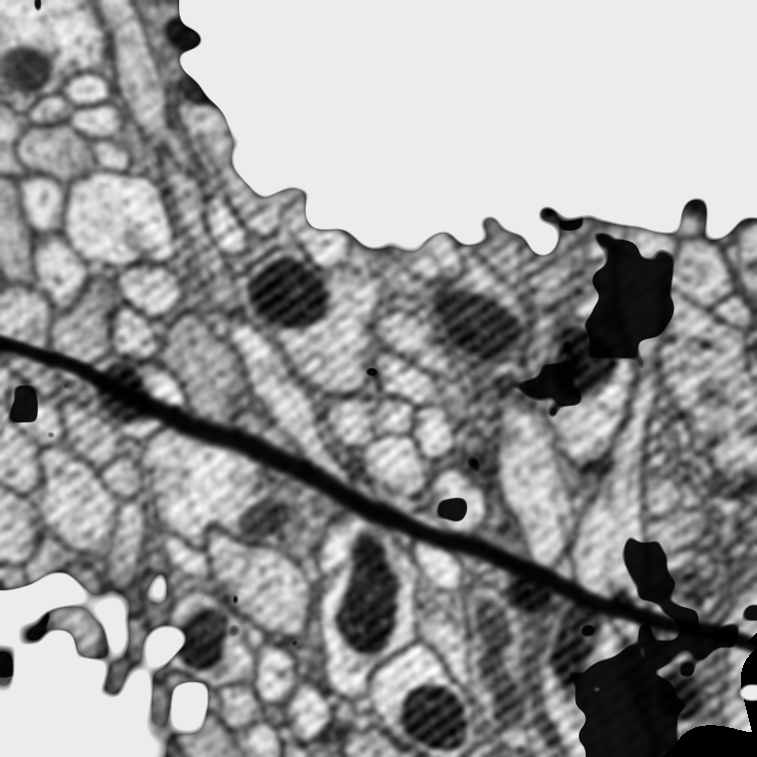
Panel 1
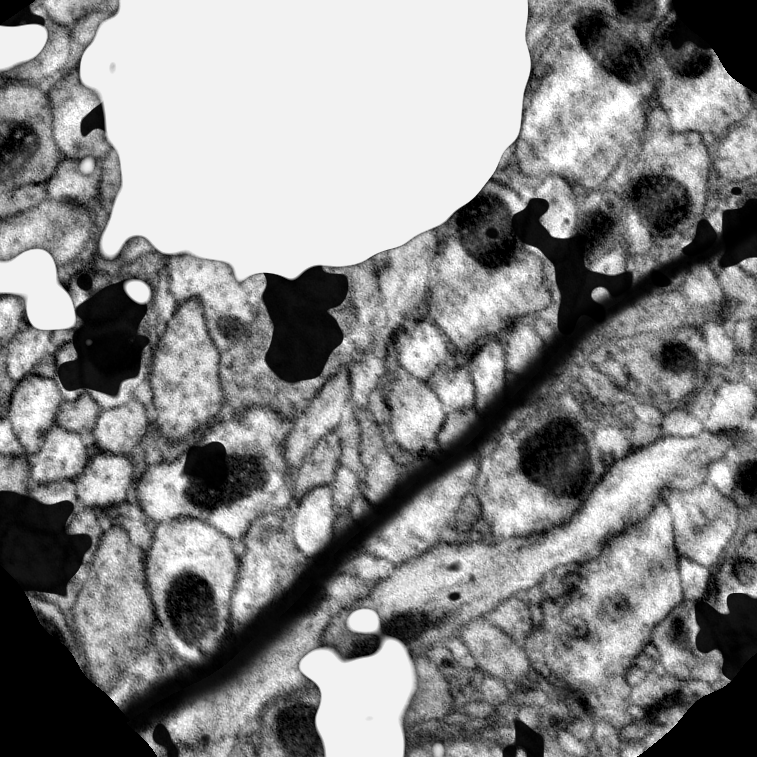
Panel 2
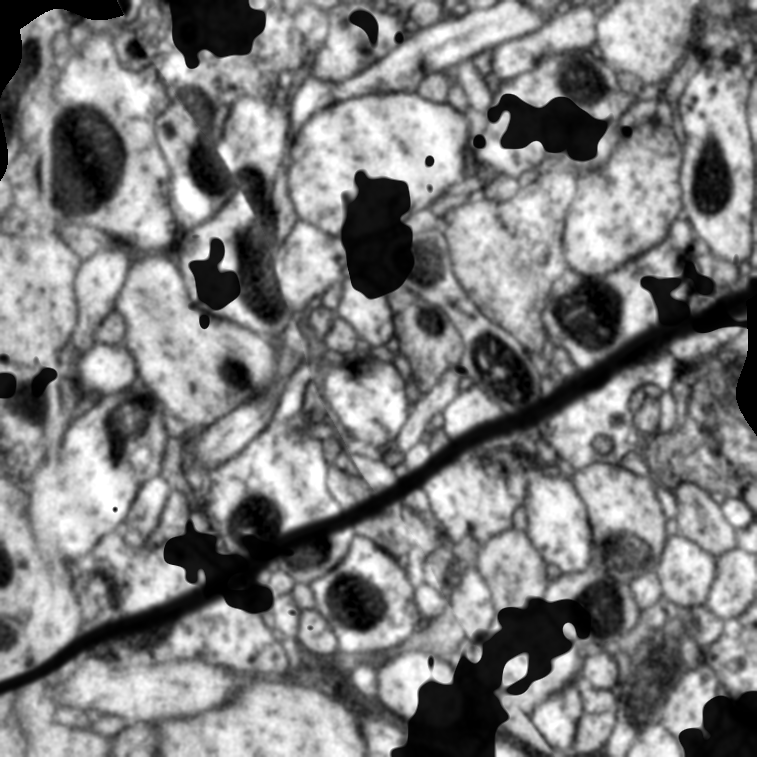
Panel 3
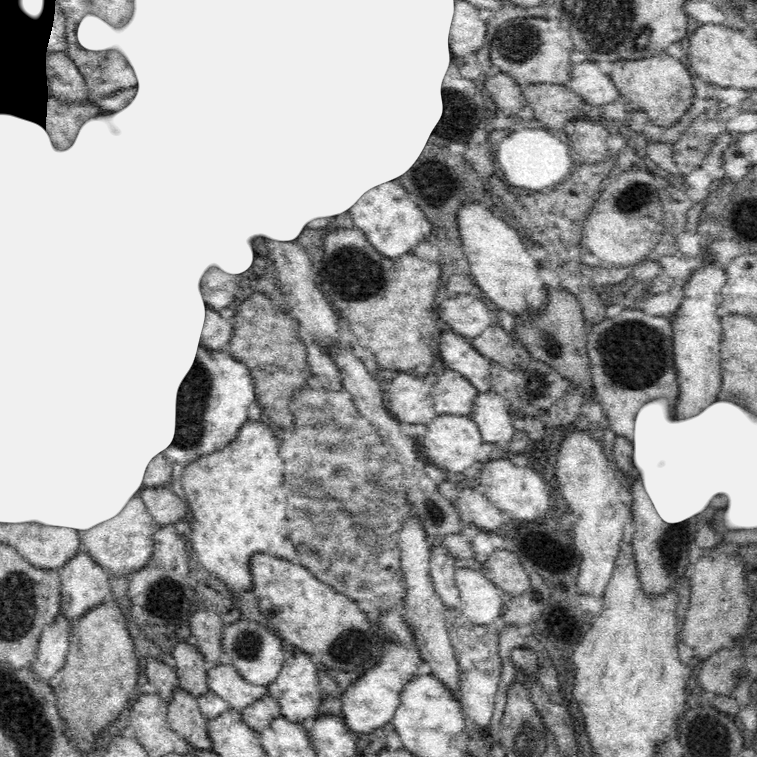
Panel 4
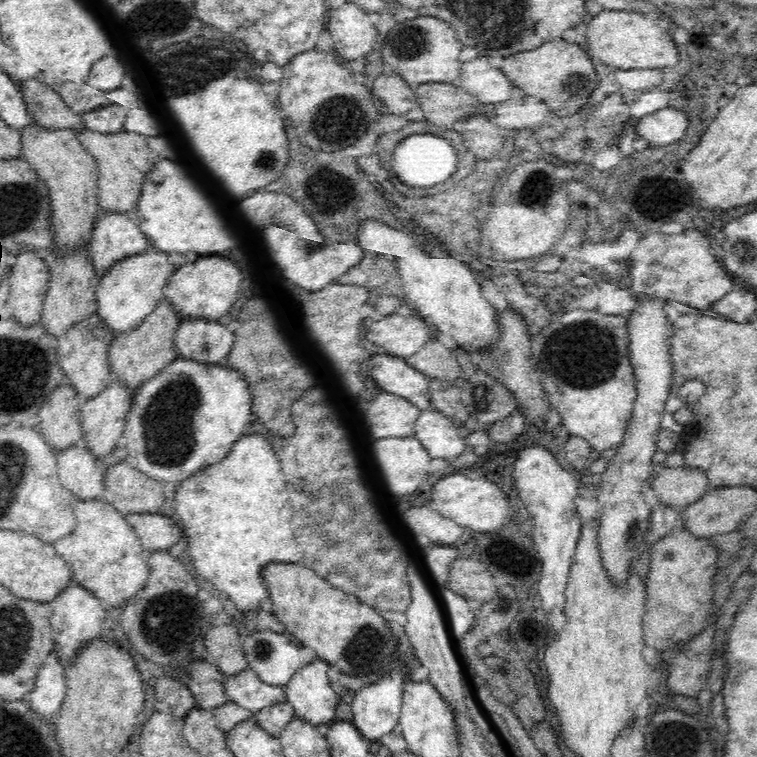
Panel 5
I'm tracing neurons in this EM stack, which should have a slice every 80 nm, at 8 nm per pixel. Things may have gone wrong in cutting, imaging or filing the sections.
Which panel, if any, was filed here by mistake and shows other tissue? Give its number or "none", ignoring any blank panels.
3

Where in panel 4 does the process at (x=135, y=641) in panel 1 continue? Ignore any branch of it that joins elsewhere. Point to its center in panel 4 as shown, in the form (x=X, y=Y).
(x=191, y=667)

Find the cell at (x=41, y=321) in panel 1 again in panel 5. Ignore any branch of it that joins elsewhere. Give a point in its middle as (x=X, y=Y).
(x=84, y=351)

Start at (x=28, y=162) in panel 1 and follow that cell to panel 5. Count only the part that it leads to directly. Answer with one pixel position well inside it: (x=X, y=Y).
(x=123, y=160)

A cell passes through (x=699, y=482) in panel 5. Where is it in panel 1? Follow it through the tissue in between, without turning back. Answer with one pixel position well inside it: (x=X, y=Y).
(x=661, y=498)

